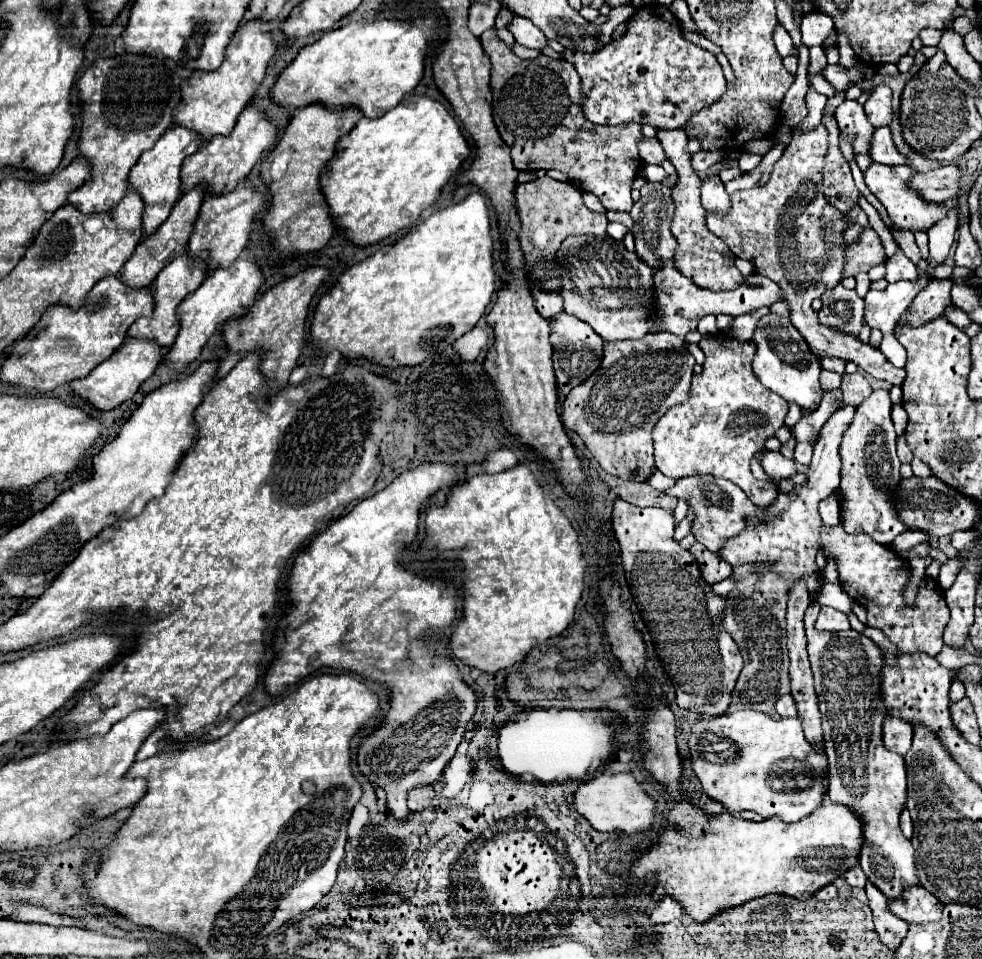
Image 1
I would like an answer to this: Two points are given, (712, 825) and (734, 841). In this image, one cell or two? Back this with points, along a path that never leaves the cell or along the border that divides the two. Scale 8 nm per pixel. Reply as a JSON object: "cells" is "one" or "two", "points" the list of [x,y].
{"cells":"one","points":[[725,828]]}

